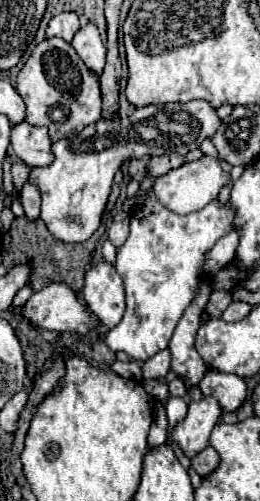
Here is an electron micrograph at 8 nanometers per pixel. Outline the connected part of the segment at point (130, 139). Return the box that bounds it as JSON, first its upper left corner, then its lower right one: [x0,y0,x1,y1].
[29,100,219,242]

